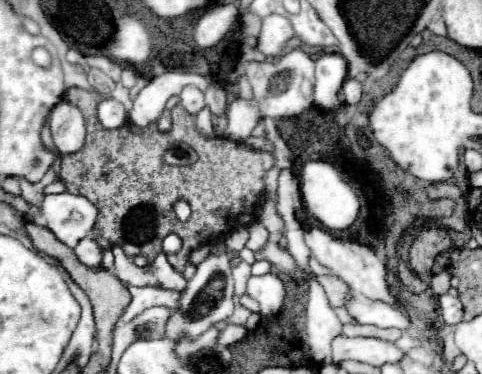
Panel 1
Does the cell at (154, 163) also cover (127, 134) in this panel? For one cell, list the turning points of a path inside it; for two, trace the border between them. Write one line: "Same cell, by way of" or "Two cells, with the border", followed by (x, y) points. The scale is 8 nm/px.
Same cell, by way of (140, 149)

